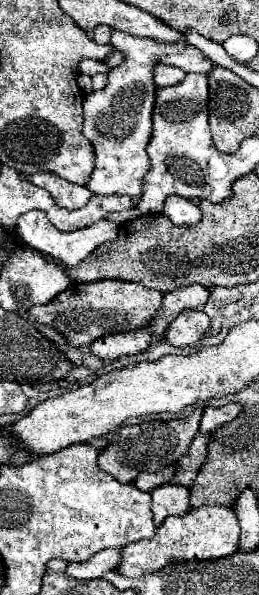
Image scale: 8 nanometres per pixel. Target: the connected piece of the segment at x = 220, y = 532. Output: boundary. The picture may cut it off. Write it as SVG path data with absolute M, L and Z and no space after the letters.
M205 506L191 508L185 516L169 516L155 530L155 536L149 540L137 540L123 548L123 558L117 570L125 576L143 576L145 572L161 570L169 560L209 560L223 558L237 550L239 540L239 522L231 508Z

